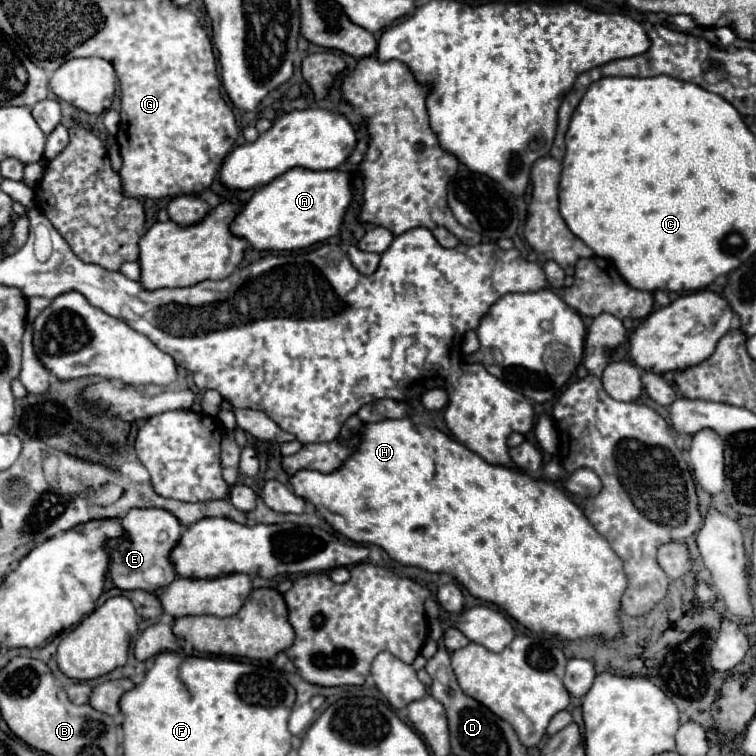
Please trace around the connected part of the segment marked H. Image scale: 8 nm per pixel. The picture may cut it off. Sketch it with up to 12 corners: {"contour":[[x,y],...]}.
{"contour":[[410,417],[298,497],[536,633],[620,635],[626,573],[548,479]]}

